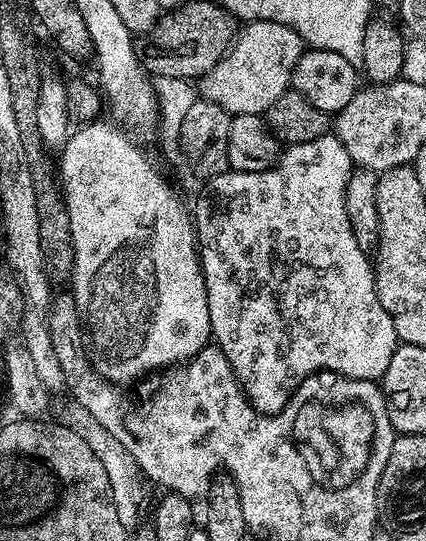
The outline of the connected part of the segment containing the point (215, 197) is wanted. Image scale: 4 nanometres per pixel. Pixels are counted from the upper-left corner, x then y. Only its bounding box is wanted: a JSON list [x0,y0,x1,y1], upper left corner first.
[192,133,400,414]

